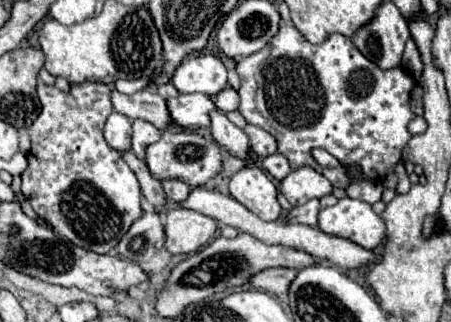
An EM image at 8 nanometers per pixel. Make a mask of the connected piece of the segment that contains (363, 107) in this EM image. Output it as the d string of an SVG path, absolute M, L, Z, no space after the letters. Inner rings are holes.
M282 26L270 45L242 58L235 66L240 76L238 111L247 123L268 130L278 143L278 152L284 154L294 170L310 166L324 174L332 186L348 188L348 170L360 170L364 178L382 182L386 174L394 172L402 158L402 150L412 138L408 132L408 122L415 117L410 110L410 90L414 88L414 78L402 68L380 70L374 62L358 52L350 38L342 34L332 34L322 44L310 44L294 26ZM312 148L324 148L338 158L342 168L320 168L310 156Z

